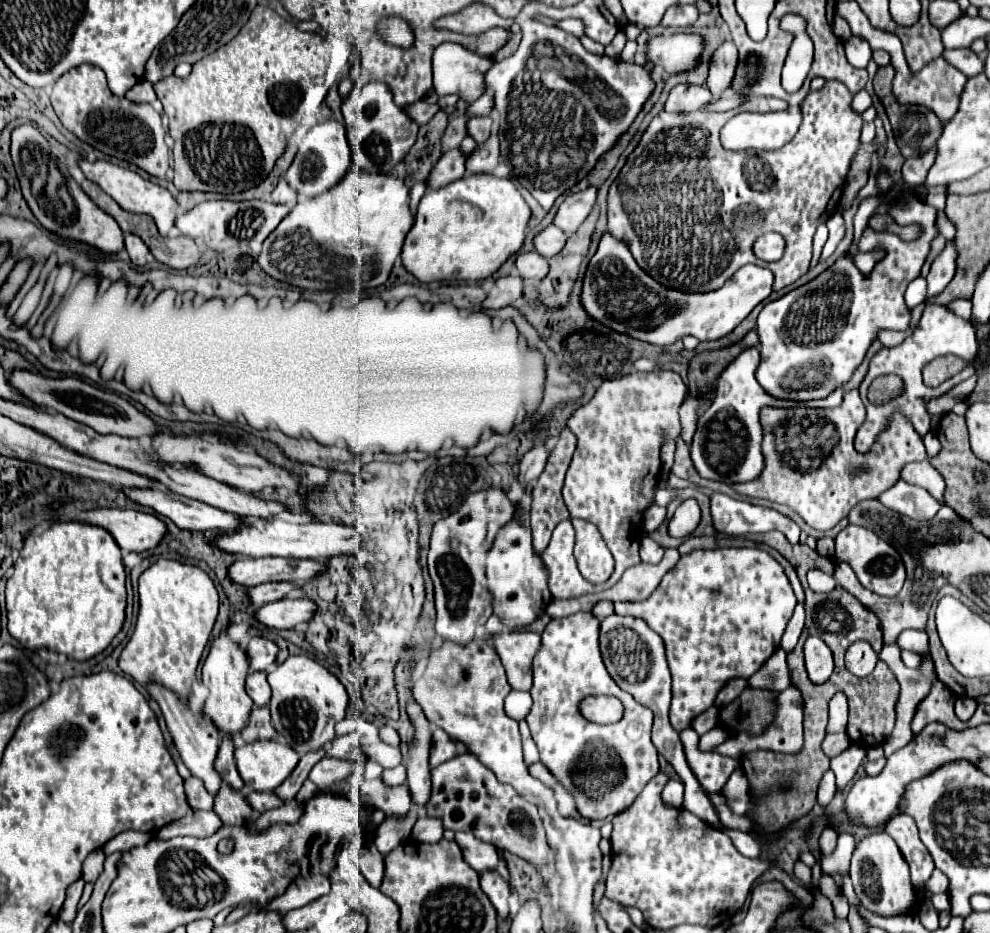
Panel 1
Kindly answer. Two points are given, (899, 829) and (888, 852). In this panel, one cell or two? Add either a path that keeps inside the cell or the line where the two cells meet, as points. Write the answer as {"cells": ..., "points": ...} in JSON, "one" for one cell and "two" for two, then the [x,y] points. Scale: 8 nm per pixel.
{"cells":"two","points":[[885,829],[894,838],[909,865],[911,882],[915,893]]}

